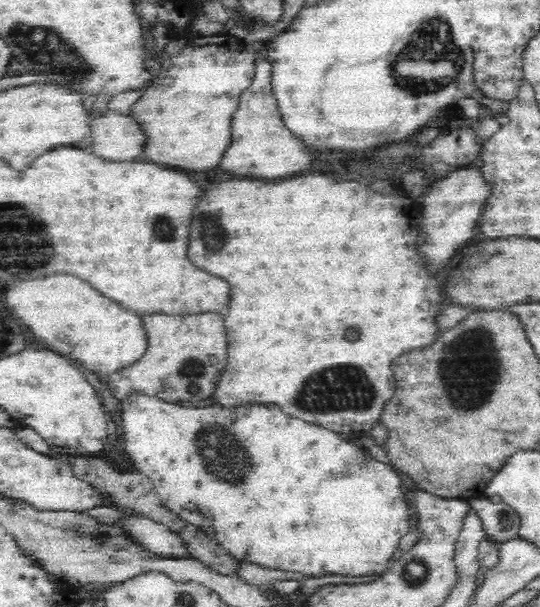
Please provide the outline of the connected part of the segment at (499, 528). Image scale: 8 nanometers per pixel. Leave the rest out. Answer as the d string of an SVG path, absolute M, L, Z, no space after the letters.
M487 496L468 499L483 524L483 532L492 542L499 544L517 537L520 528L518 513L507 504L494 503Z

